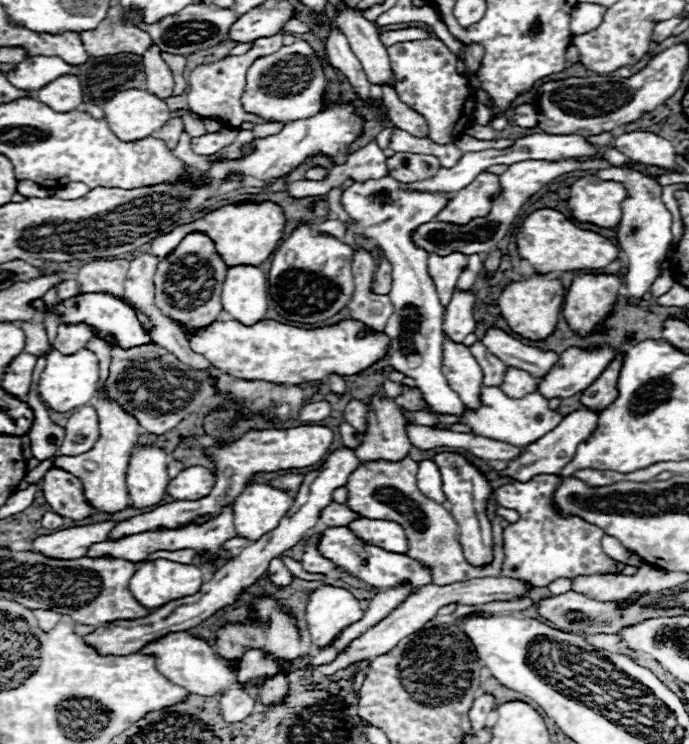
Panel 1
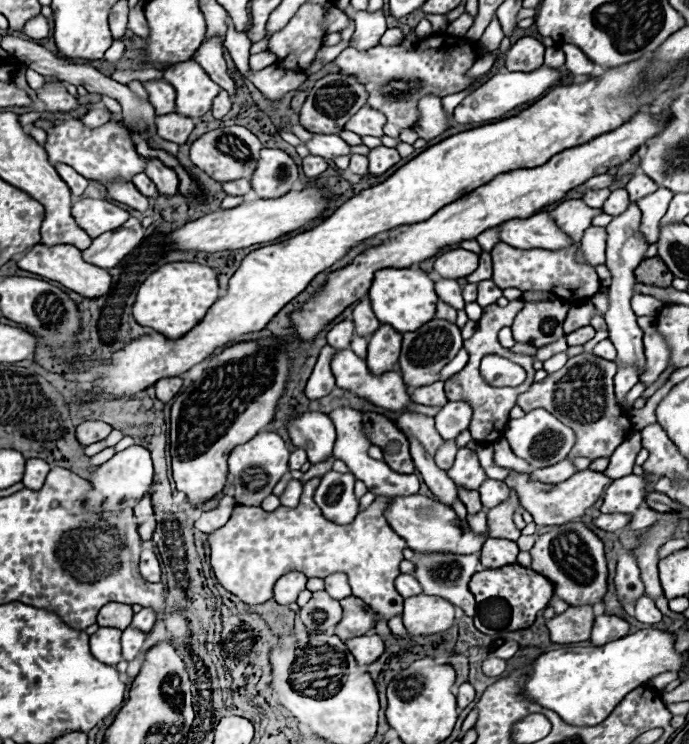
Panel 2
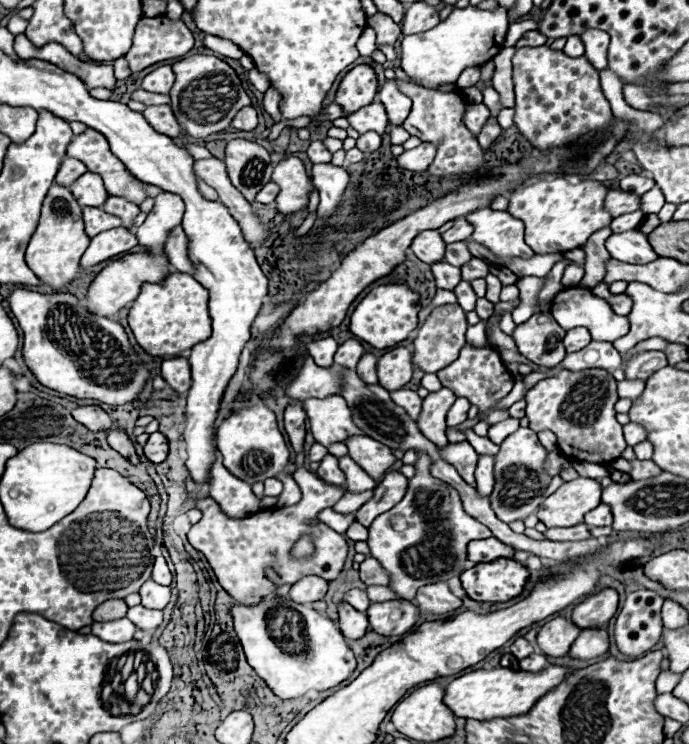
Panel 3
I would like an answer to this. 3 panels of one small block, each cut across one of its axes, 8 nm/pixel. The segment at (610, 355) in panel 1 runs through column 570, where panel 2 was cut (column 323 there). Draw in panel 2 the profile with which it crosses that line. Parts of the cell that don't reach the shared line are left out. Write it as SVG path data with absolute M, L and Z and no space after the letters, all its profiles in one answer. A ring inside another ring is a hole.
M324 346L320 356L318 356L318 362L312 370L312 376L308 378L308 384L306 384L306 396L310 400L316 400L316 398L322 398L326 394L330 394L336 384L334 384L334 376L332 376L332 370L330 370L330 358L336 354L338 350L332 348L332 346Z

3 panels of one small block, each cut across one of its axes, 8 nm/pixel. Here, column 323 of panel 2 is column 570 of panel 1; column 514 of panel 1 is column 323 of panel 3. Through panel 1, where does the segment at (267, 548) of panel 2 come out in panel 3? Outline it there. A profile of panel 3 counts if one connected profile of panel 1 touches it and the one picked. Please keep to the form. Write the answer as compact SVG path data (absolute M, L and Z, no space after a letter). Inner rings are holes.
M304 466L296 470L296 482L302 488L300 502L286 508L268 508L248 518L230 518L226 512L222 512L220 504L210 496L196 500L196 508L202 510L204 516L198 524L190 528L188 540L196 550L200 550L206 556L220 586L234 600L254 604L266 598L268 594L272 594L280 584L266 578L266 568L272 568L278 574L282 584L294 584L298 582L298 578L304 578L310 574L322 576L330 582L330 580L336 580L338 574L342 572L342 564L348 554L346 538L334 532L332 528L328 528L324 522L320 522L318 514L324 508L332 508L346 494L344 486L326 484ZM302 536L310 536L314 544L314 554L306 558L294 558L290 550L294 542L298 542L298 538Z

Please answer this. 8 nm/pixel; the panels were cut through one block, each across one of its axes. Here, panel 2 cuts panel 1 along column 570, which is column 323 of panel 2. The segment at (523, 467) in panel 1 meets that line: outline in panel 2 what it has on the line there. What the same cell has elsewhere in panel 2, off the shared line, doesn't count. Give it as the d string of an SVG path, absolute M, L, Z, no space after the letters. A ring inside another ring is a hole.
M302 412L286 424L288 436L296 448L306 450L312 464L326 460L332 454L336 430L328 414L324 412Z

